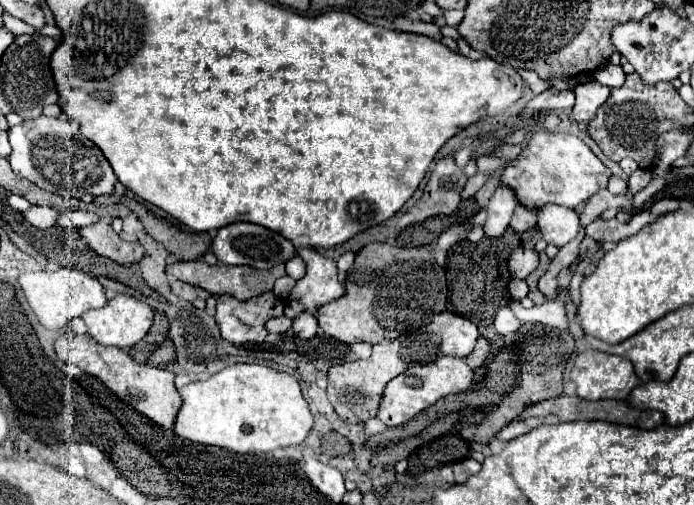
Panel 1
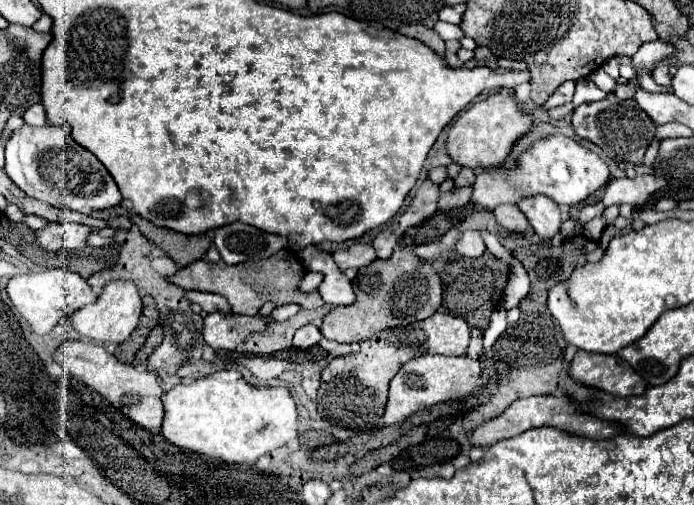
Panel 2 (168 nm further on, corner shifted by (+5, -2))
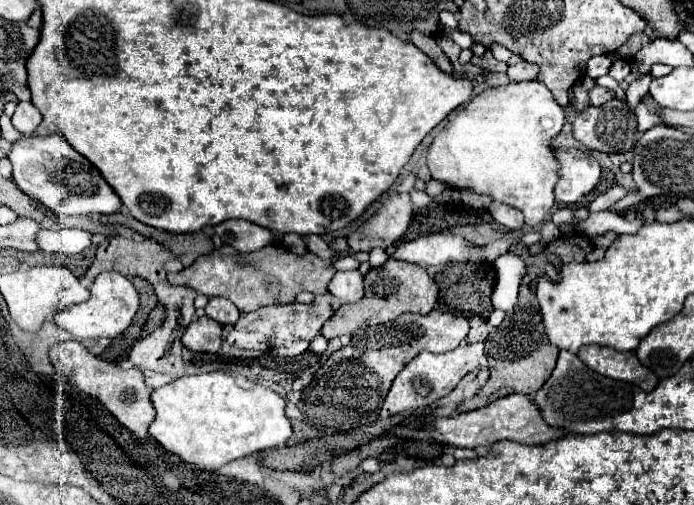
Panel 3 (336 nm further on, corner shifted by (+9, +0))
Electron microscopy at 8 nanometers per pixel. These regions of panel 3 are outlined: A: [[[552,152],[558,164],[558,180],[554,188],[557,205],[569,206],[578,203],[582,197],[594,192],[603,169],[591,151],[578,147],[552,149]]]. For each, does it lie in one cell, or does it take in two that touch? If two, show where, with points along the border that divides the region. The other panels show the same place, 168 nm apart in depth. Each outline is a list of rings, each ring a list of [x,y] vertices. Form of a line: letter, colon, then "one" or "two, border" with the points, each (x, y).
A: one

